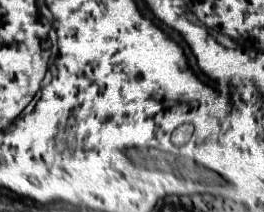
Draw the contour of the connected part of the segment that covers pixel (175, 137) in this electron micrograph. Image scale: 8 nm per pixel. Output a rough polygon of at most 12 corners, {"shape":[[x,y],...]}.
{"shape":[[191,122],[171,132],[173,146],[185,146],[195,132]]}

